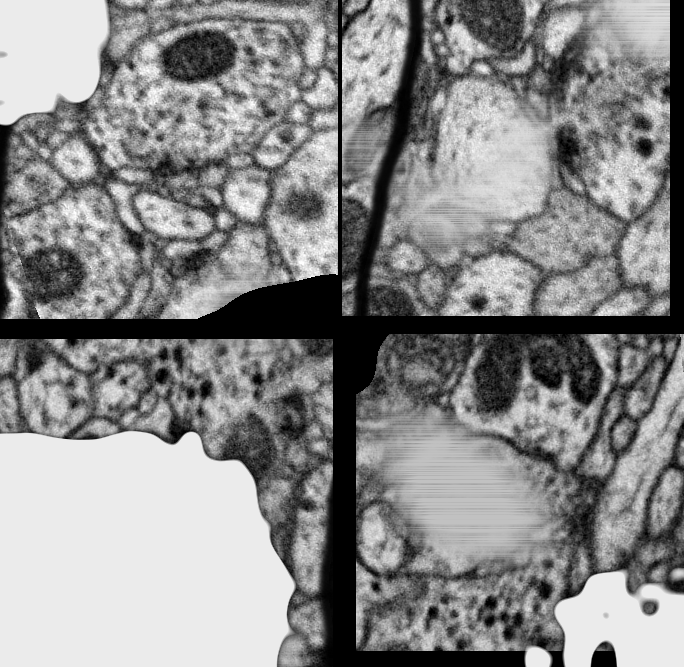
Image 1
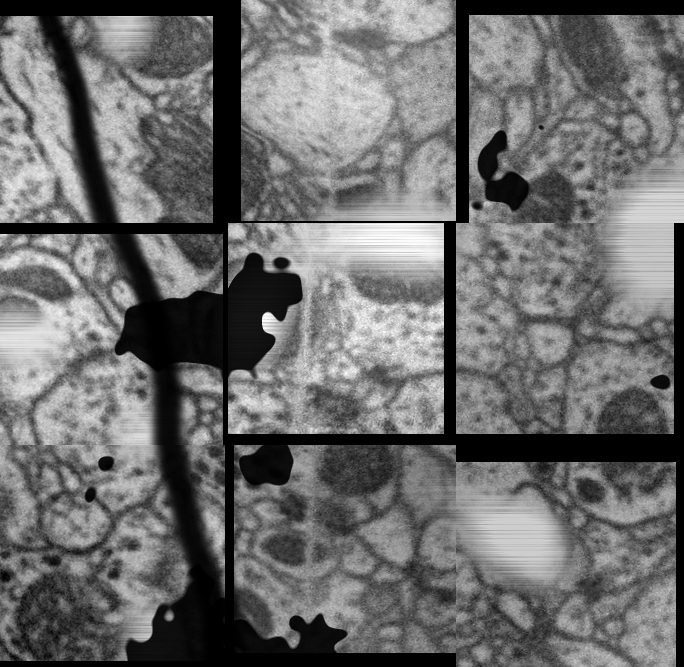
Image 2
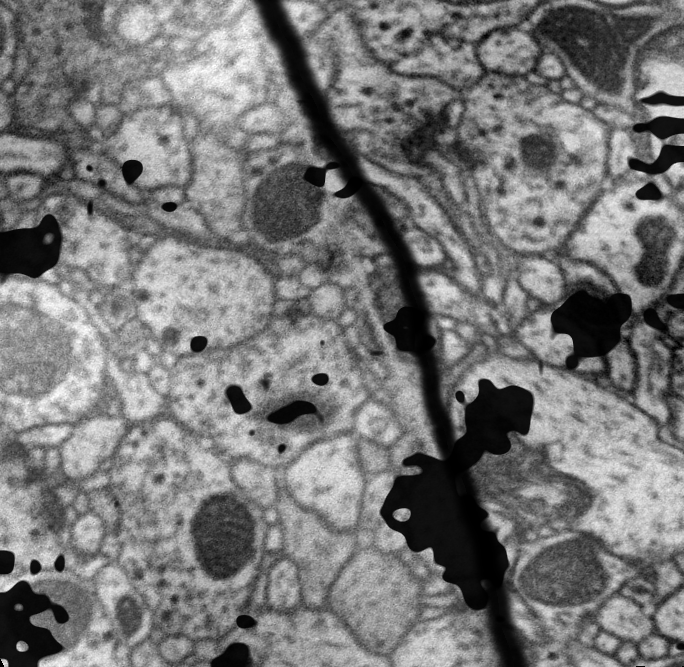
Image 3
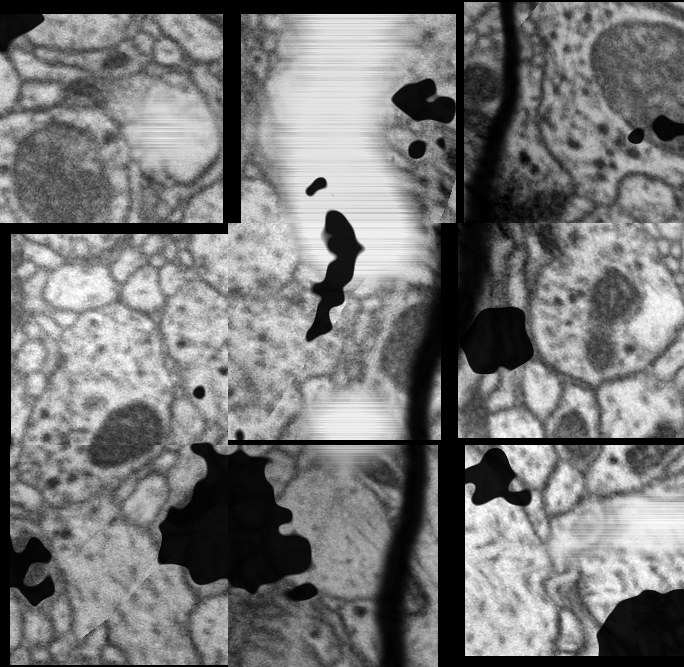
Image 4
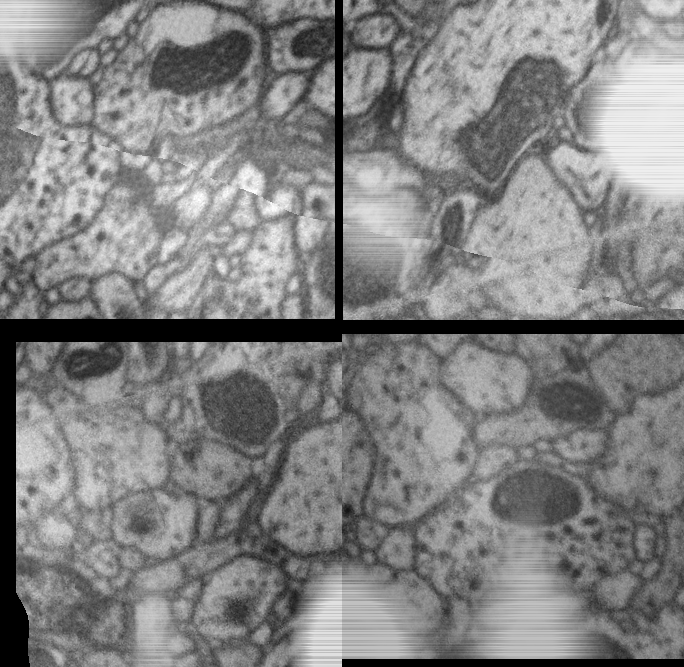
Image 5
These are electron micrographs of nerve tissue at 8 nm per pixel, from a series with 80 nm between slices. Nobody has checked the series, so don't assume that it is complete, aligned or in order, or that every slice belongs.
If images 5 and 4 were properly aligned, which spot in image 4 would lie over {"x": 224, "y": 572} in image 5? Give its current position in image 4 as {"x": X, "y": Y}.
{"x": 212, "y": 126}

